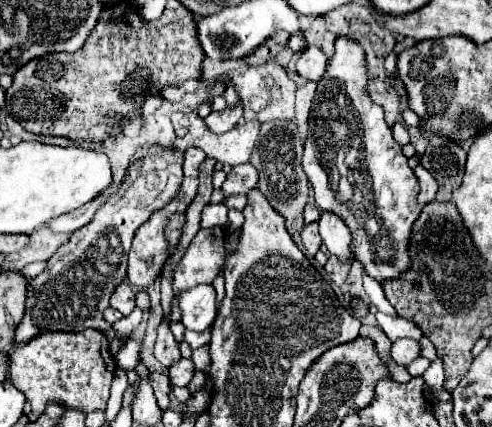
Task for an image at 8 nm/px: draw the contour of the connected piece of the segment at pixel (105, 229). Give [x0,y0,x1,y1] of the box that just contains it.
[16,145,184,343]

